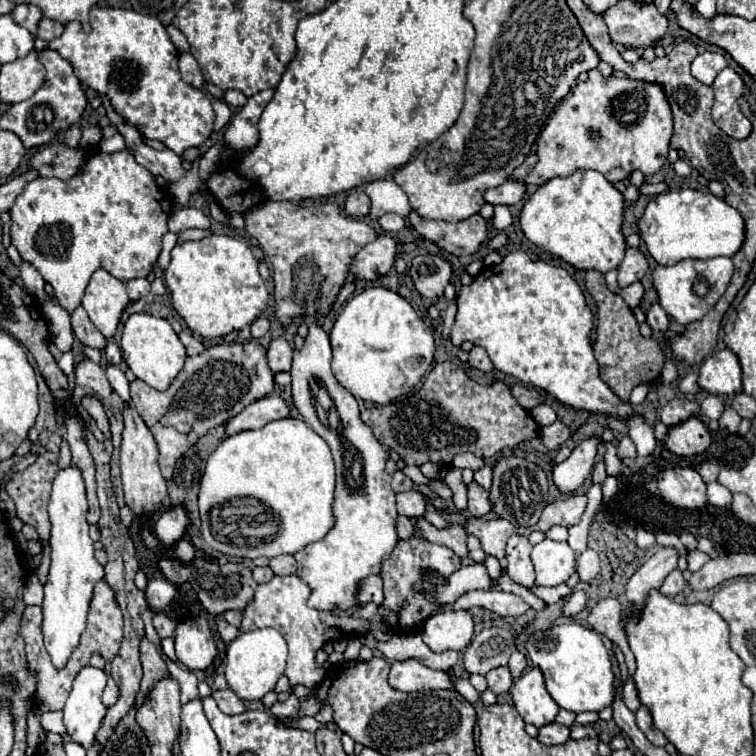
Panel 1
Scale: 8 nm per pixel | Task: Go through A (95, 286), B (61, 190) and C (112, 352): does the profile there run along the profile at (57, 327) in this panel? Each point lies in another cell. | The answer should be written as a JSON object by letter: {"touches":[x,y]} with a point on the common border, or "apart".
{"A":"apart","B":{"touches":[57,300]},"C":"apart"}

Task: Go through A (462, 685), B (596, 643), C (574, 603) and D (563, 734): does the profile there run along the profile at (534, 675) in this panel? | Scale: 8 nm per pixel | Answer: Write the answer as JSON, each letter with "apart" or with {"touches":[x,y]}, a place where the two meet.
{"A":"apart","B":{"touches":[545,685]},"C":"apart","D":{"touches":[546,724]}}

